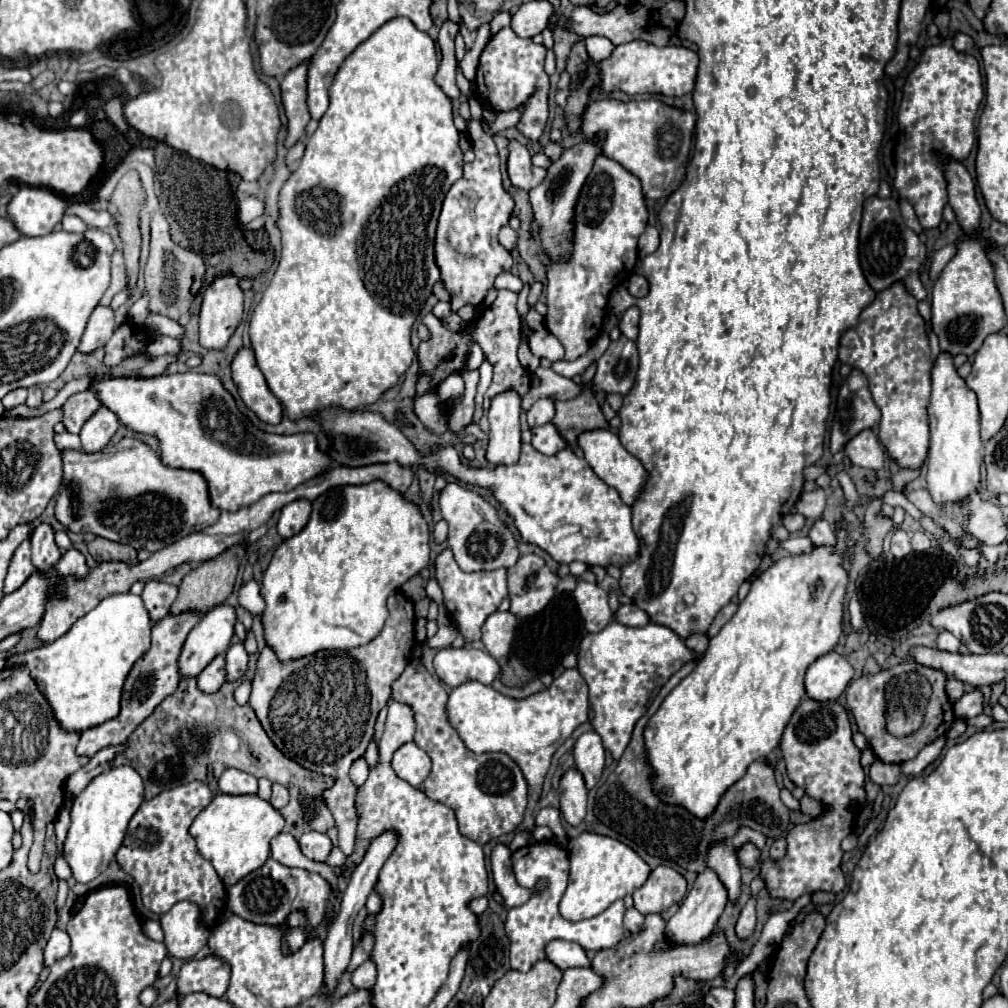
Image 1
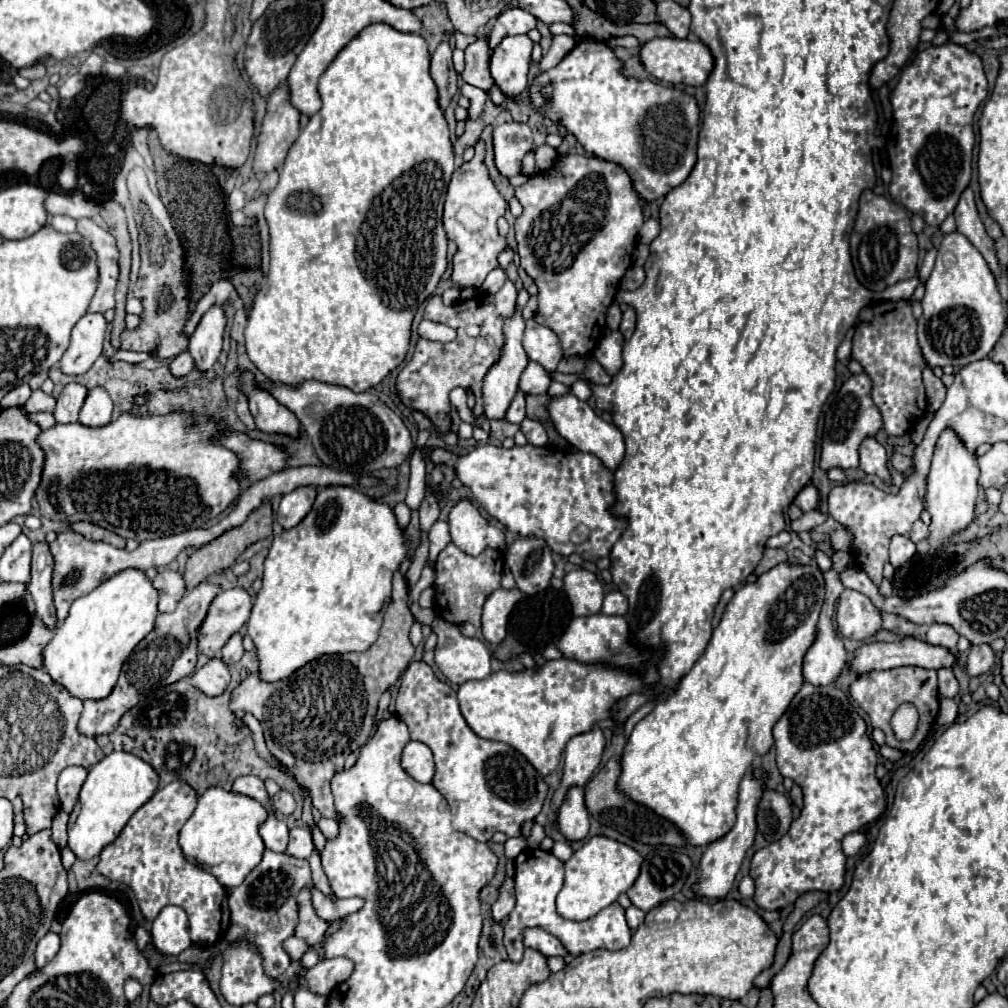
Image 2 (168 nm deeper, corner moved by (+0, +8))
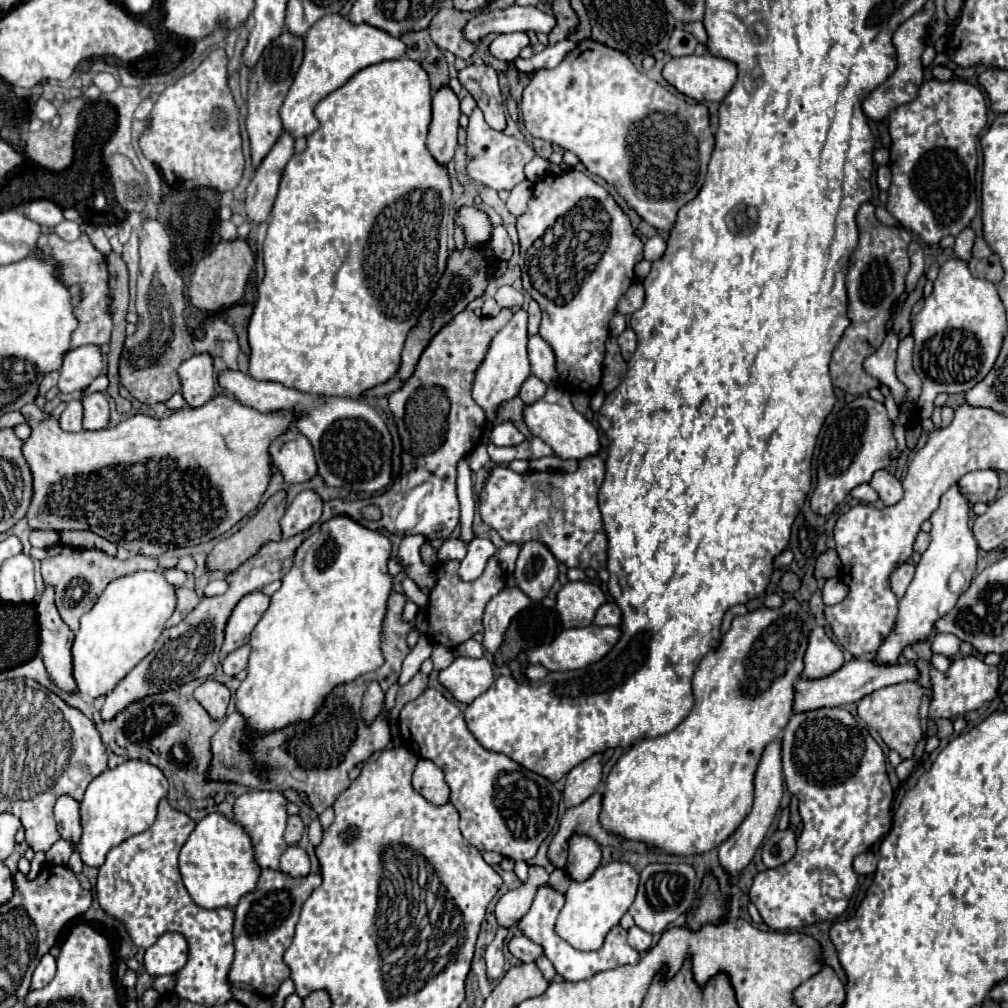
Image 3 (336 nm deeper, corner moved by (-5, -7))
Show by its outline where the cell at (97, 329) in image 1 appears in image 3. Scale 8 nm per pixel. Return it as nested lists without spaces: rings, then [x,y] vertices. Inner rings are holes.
[[[96,345],[78,347],[64,357],[64,363],[60,367],[58,389],[62,393],[84,391],[100,375],[102,367],[102,355]]]

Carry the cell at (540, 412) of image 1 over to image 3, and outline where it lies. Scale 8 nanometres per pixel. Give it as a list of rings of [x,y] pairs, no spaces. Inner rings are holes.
[[[530,375],[524,383],[522,383],[522,389],[518,393],[518,397],[524,401],[524,403],[534,403],[538,401],[544,393],[546,393],[548,385],[542,383],[542,379],[538,379],[536,375]]]

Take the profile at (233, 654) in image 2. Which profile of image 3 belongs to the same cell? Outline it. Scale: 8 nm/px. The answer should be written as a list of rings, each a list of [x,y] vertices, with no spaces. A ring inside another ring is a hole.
[[[242,645],[240,649],[232,651],[230,655],[224,657],[222,661],[222,667],[224,667],[224,673],[234,677],[236,673],[240,673],[242,669],[246,669],[248,665],[248,657],[250,657],[250,645]]]

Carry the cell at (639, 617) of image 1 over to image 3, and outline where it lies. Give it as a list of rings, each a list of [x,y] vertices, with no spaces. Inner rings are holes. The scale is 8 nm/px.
[[[604,603],[596,615],[594,615],[594,625],[620,625],[622,621],[622,613],[618,609],[616,603]]]

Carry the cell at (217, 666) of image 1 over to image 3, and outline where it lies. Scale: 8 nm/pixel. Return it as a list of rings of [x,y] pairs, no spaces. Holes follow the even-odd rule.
[[[204,681],[200,687],[196,687],[194,691],[194,699],[210,713],[212,719],[222,719],[226,715],[228,703],[230,703],[230,691],[226,689],[226,685],[218,683],[218,681]]]

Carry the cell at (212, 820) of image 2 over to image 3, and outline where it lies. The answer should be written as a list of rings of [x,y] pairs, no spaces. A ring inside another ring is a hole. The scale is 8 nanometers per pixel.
[[[210,813],[196,823],[188,841],[180,849],[178,867],[190,897],[198,907],[204,909],[216,907],[234,909],[238,905],[238,899],[256,887],[260,875],[260,867],[254,861],[250,837],[240,825],[228,821],[220,813]]]

